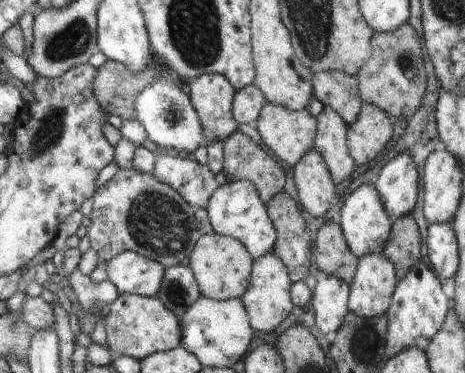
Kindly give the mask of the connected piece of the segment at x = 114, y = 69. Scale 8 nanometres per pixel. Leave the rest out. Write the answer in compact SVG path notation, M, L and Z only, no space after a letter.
M107 60L97 69L92 92L104 113L113 114L122 120L133 120L136 97L162 74L173 82L180 82L171 73L166 73L156 62L148 65L143 71L132 74L120 63Z

